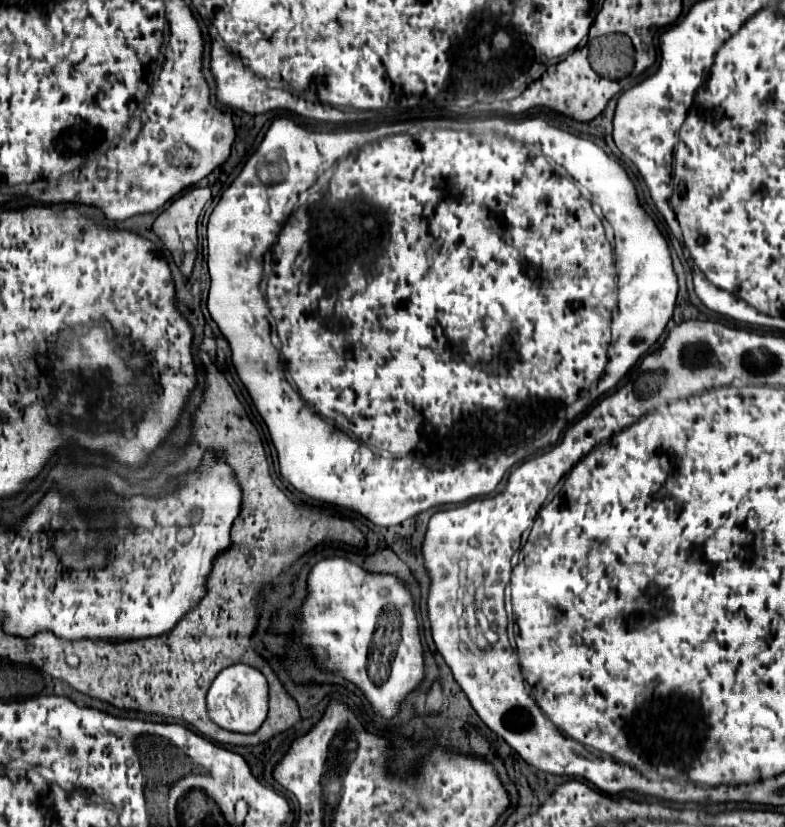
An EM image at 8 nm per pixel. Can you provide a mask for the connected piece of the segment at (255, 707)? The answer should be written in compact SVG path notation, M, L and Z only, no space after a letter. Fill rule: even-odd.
M233 664L221 670L207 692L207 714L211 722L215 722L217 726L229 732L239 732L239 734L255 732L267 716L267 680L265 676L257 668L247 666L247 664Z

